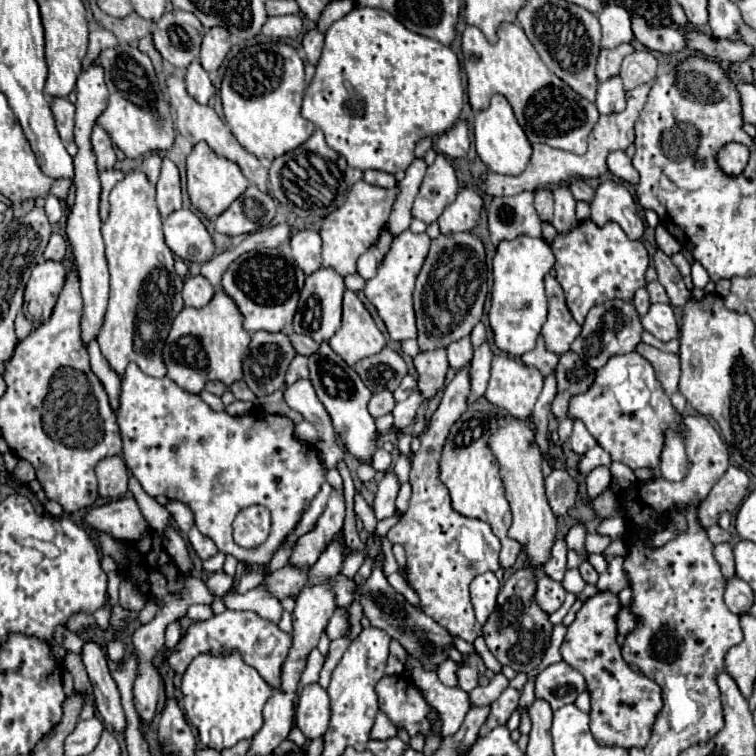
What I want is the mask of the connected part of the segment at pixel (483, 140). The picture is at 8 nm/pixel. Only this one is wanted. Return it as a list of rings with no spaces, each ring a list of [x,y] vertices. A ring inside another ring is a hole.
[[[494,96],[490,106],[482,112],[478,112],[474,116],[474,124],[472,124],[472,134],[474,134],[474,146],[476,152],[480,156],[480,160],[496,174],[512,174],[516,176],[518,172],[522,172],[522,168],[526,168],[528,160],[530,160],[530,152],[532,146],[526,138],[526,134],[522,132],[520,124],[514,118],[514,112],[508,104],[508,100],[504,96]]]

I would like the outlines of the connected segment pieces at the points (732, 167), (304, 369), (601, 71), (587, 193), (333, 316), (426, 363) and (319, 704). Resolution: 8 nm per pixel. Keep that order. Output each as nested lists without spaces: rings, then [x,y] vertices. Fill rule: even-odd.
[[[732,142],[732,144],[726,144],[718,156],[716,156],[716,162],[718,162],[718,168],[728,174],[728,176],[740,176],[742,168],[746,168],[746,162],[750,158],[750,150],[744,146],[744,144],[738,144],[738,142]]]
[[[296,356],[294,360],[292,360],[292,364],[290,364],[290,368],[288,368],[288,372],[286,372],[286,384],[294,384],[296,380],[300,380],[300,378],[308,378],[308,358],[306,356]]]
[[[620,44],[614,50],[602,50],[600,56],[598,56],[598,66],[596,66],[598,80],[604,82],[604,80],[608,80],[612,76],[618,76],[624,56],[628,56],[632,52],[634,52],[634,48],[630,44]]]
[[[574,180],[570,184],[570,192],[572,192],[576,202],[580,202],[580,200],[582,202],[592,202],[592,198],[594,198],[594,190],[584,180]]]
[[[320,268],[318,272],[310,274],[306,278],[306,284],[300,294],[298,302],[298,312],[294,316],[294,332],[296,334],[306,334],[314,338],[316,342],[330,340],[336,330],[340,328],[340,316],[342,316],[342,294],[344,294],[344,278],[338,276],[332,268]]]
[[[446,348],[420,352],[414,358],[414,366],[418,370],[418,386],[428,400],[430,396],[436,394],[436,390],[440,390],[444,386],[444,376],[448,372]]]
[[[310,684],[300,696],[296,710],[298,728],[306,734],[308,740],[324,736],[330,724],[330,698],[320,684]]]

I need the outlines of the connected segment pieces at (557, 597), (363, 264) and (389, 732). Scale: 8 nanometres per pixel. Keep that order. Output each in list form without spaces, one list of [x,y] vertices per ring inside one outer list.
[[[540,574],[538,576],[538,592],[536,592],[536,596],[538,596],[538,604],[542,604],[542,610],[552,614],[564,604],[566,590],[562,588],[560,582],[550,580],[546,574]]]
[[[384,228],[378,236],[378,240],[358,258],[358,274],[362,278],[370,278],[374,276],[376,268],[378,268],[378,260],[382,260],[382,256],[386,256],[388,248],[390,248],[390,240],[392,240],[392,234]]]
[[[378,712],[376,724],[372,728],[372,738],[376,738],[376,740],[388,740],[392,736],[396,736],[396,726],[390,722],[390,718],[384,712]]]

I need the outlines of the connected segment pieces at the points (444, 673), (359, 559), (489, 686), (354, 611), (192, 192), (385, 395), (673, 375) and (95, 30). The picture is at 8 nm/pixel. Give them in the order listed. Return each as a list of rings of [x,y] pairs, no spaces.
[[[447,660],[439,666],[437,670],[437,676],[445,686],[452,687],[453,685],[457,685],[457,669],[458,664],[456,662],[452,660]]]
[[[352,554],[348,560],[346,560],[346,564],[344,564],[344,576],[350,576],[350,578],[354,578],[354,574],[358,572],[358,568],[362,566],[362,562],[364,562],[364,554]]]
[[[498,672],[498,674],[494,674],[494,678],[488,680],[486,684],[476,686],[476,688],[470,692],[470,700],[472,700],[472,704],[492,704],[492,702],[502,694],[502,690],[504,690],[506,686],[508,686],[508,678],[506,678],[502,672]]]
[[[354,602],[352,606],[349,608],[350,613],[350,622],[352,622],[352,630],[350,630],[350,638],[354,638],[354,636],[358,636],[358,632],[360,632],[360,618],[362,618],[362,607],[358,602]]]
[[[208,144],[194,146],[192,154],[188,156],[188,196],[192,206],[198,212],[202,212],[208,220],[216,220],[238,196],[244,194],[248,186],[250,182],[246,180],[246,176],[242,176],[242,170],[236,164],[230,164],[230,160],[214,156]]]
[[[386,390],[386,392],[378,392],[378,394],[372,396],[368,410],[370,410],[370,414],[372,414],[374,418],[378,418],[378,416],[384,416],[384,414],[392,412],[394,406],[396,406],[394,396],[392,396],[390,390]]]
[[[638,344],[636,348],[638,354],[642,354],[656,370],[656,378],[662,384],[666,394],[674,394],[678,390],[678,380],[680,380],[680,358],[678,354],[668,354],[662,352],[654,346],[648,344]]]
[[[90,24],[90,46],[88,46],[88,52],[86,56],[82,58],[82,64],[84,64],[84,70],[88,70],[90,62],[98,56],[98,52],[102,52],[102,48],[110,48],[110,46],[116,46],[118,40],[114,34],[110,34],[108,30],[104,30],[102,26],[98,24]]]

